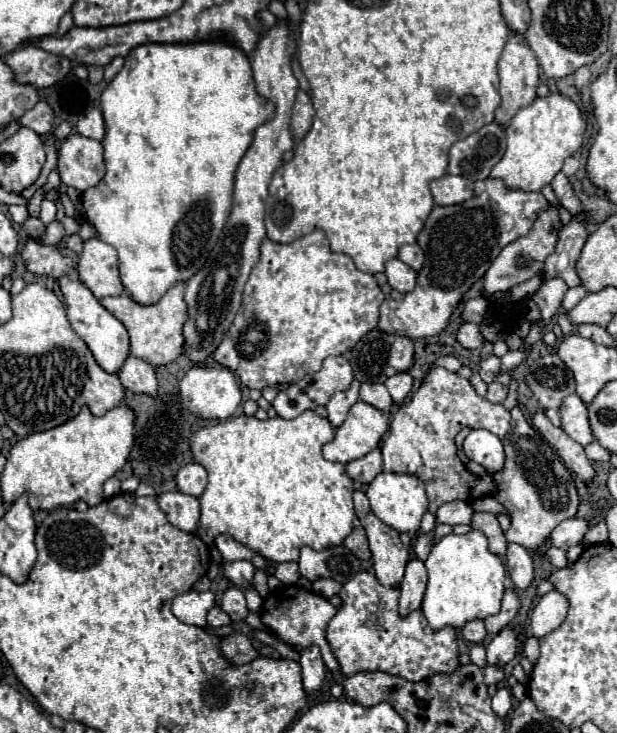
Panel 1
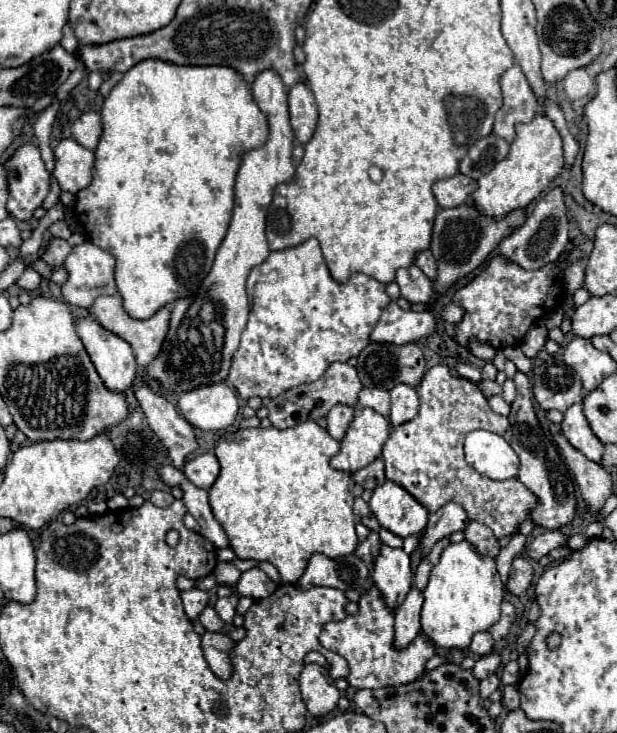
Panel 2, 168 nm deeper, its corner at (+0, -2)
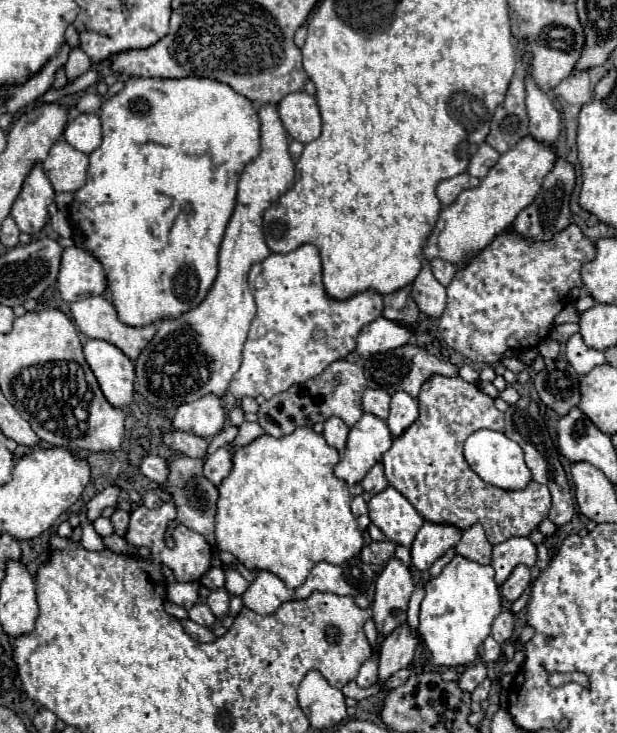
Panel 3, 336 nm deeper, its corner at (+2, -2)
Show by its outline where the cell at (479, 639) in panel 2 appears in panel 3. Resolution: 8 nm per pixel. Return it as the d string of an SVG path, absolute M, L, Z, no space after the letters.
M488 637L488 639L482 643L482 647L480 647L480 659L482 659L484 663L496 661L496 659L500 657L500 653L502 653L502 649L500 649L500 645L494 641L494 637Z

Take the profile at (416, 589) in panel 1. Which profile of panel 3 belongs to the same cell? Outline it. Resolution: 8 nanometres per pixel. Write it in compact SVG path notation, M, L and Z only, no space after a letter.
M400 625L390 637L384 639L380 659L378 659L378 681L384 685L396 671L408 667L414 657L418 639L410 635L406 625Z

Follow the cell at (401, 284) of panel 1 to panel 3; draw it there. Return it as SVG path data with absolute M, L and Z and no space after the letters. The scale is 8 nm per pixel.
M424 267L412 289L412 297L418 303L420 311L428 317L440 317L446 309L446 287L438 283L438 279L432 275L430 267Z

